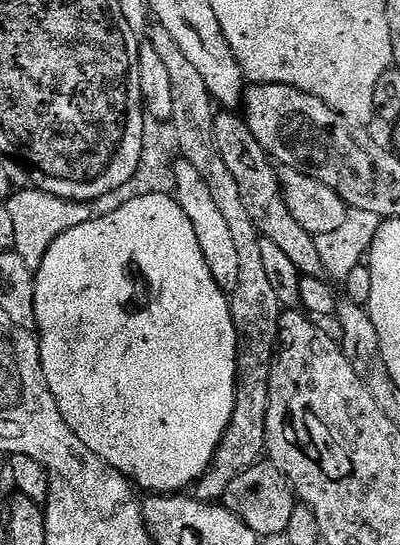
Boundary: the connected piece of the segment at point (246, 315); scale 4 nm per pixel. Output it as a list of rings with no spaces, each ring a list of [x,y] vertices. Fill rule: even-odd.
[[[154,25],[153,44],[157,55],[163,60],[171,80],[172,111],[171,123],[178,137],[178,151],[186,162],[195,164],[199,176],[203,176],[207,189],[211,191],[215,205],[228,225],[239,251],[239,284],[231,292],[229,307],[233,313],[233,323],[237,329],[237,387],[235,388],[235,408],[225,429],[223,440],[207,468],[207,472],[192,487],[192,497],[200,502],[220,503],[231,480],[247,468],[262,461],[266,453],[265,429],[267,428],[267,408],[269,407],[269,377],[277,348],[277,330],[283,307],[275,288],[267,281],[263,256],[259,253],[262,238],[271,240],[295,264],[295,268],[306,278],[320,278],[323,271],[317,239],[299,228],[295,216],[283,200],[281,182],[277,178],[274,163],[266,154],[259,140],[251,136],[244,117],[233,112],[218,113],[213,122],[215,103],[203,84],[203,76],[183,56],[179,44],[167,33],[167,28]]]

